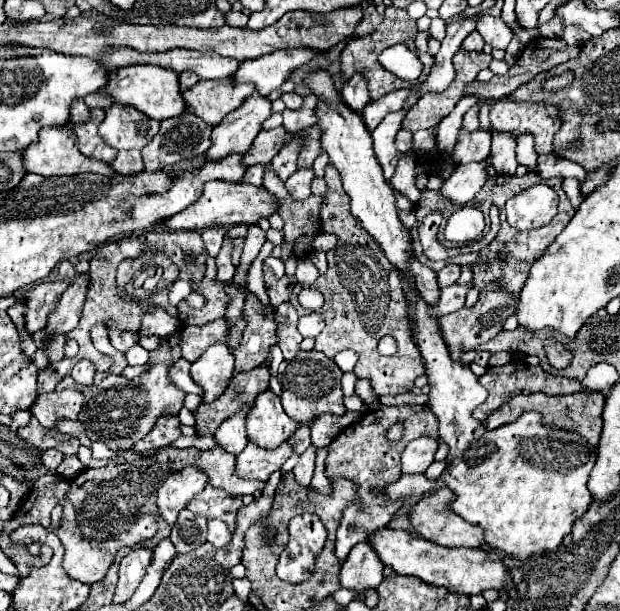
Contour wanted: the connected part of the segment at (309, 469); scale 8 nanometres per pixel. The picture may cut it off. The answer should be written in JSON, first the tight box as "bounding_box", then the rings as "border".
{"bounding_box":[293,445,316,486],"border":[[[311,445],[300,455],[297,465],[293,468],[295,480],[299,485],[309,486],[315,470],[316,448]]]}

